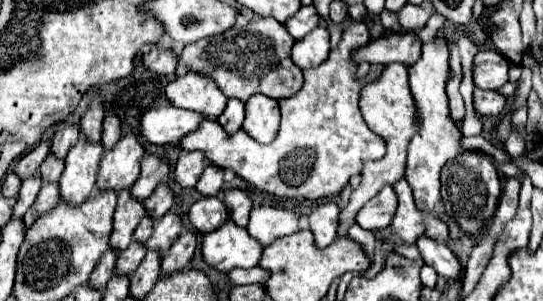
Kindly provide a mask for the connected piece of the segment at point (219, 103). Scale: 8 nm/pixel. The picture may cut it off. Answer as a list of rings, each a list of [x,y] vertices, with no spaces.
[[[187,71],[167,85],[167,99],[181,109],[199,111],[205,117],[219,117],[227,105],[227,97],[207,75]]]

